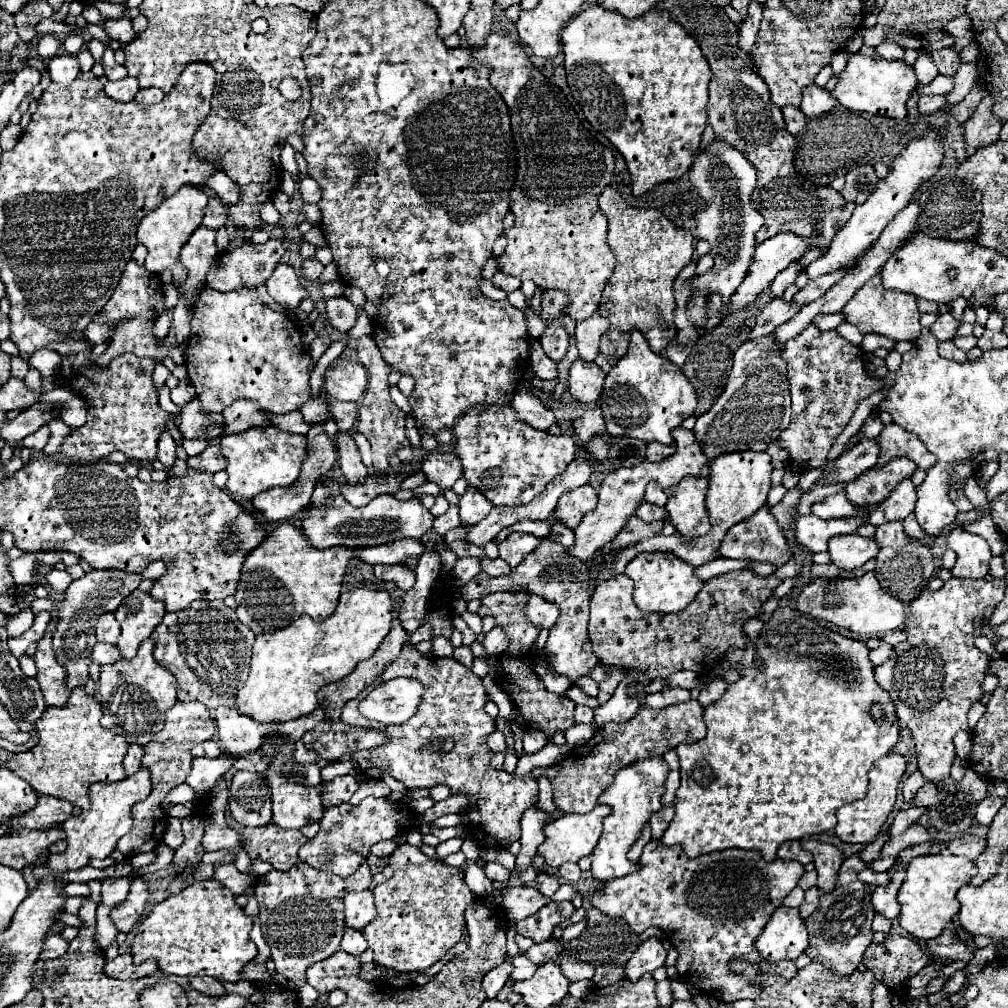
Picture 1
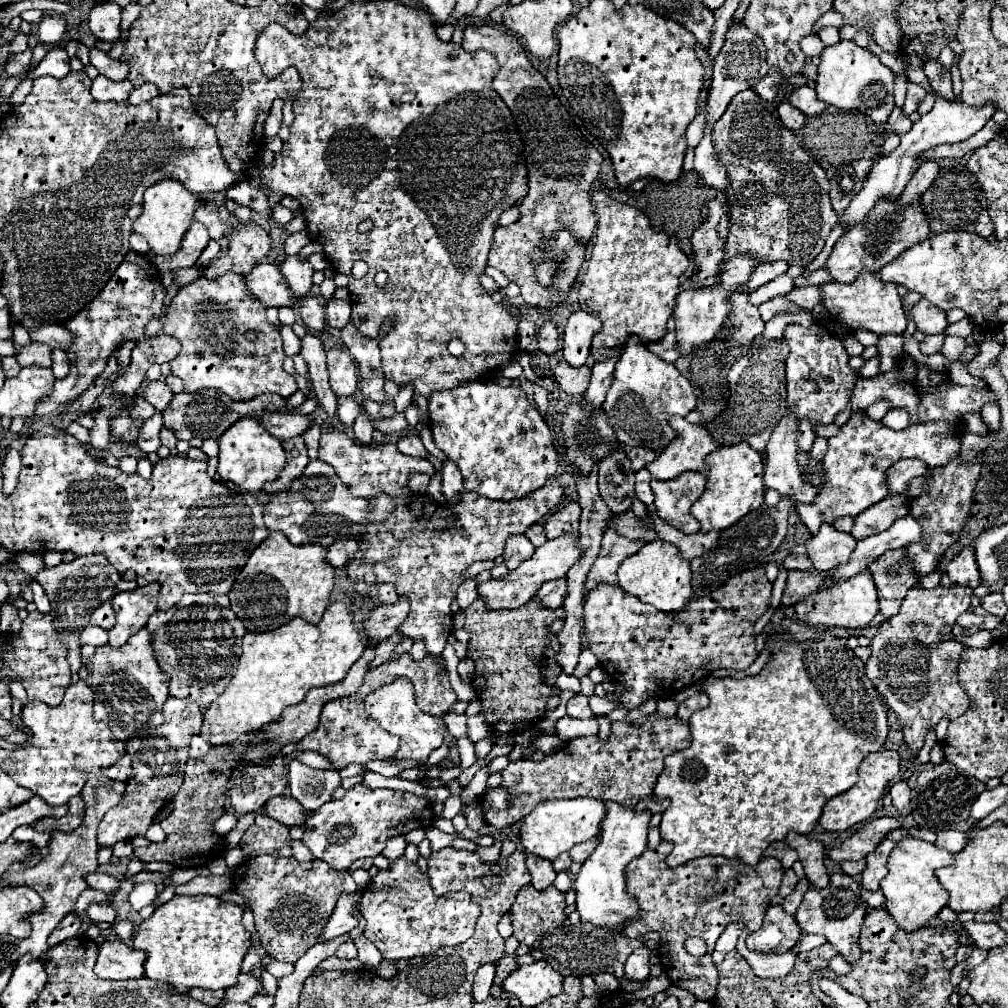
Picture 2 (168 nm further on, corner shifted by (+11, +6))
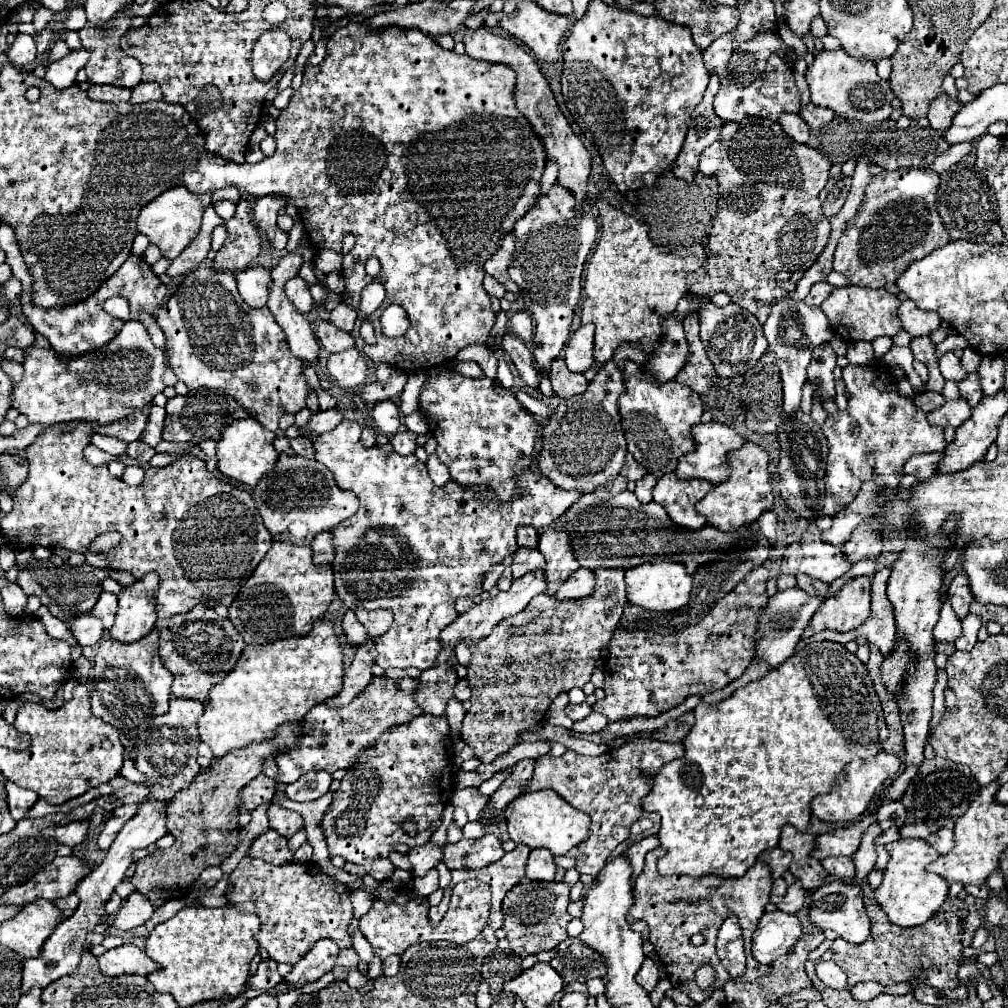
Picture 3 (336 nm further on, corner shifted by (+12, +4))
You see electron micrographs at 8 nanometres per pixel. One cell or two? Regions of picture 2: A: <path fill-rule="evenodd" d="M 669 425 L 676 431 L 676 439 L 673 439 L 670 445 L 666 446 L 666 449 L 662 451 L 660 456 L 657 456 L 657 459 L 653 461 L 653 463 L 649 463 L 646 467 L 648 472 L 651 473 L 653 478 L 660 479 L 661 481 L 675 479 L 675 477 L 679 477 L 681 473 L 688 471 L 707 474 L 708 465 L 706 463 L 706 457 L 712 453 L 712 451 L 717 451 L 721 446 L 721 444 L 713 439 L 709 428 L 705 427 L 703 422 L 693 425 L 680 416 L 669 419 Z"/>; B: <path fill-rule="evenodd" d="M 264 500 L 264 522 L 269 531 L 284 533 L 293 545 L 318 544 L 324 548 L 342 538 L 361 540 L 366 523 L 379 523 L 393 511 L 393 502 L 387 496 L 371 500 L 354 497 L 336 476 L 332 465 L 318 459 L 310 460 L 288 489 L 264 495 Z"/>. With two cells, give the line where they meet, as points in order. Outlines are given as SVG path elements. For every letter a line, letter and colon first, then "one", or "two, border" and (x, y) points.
A: one
B: one

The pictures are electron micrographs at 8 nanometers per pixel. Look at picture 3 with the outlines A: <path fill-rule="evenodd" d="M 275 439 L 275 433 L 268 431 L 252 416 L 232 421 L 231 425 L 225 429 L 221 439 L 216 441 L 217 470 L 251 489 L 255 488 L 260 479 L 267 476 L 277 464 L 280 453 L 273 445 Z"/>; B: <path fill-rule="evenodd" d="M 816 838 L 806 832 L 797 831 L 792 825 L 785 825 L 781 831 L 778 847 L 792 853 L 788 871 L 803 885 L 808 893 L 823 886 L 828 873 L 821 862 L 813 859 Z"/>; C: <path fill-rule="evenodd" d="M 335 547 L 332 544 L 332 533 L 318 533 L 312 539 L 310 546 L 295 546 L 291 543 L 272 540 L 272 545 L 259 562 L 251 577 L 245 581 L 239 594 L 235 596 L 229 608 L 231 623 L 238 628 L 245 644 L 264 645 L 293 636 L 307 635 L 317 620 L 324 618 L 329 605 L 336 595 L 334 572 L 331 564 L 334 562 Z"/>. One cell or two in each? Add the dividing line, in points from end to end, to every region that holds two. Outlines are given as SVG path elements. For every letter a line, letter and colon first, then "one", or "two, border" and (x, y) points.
A: one
B: one
C: two, border (310, 546), (314, 562), (317, 564), (328, 563), (330, 565)

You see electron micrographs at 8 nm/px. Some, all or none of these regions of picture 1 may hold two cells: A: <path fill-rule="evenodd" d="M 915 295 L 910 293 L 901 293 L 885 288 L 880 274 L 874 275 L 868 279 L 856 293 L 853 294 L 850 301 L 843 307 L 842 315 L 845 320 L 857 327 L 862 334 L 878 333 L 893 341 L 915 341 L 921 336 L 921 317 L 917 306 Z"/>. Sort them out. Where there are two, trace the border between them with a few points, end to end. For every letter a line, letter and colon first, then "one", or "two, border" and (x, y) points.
A: one

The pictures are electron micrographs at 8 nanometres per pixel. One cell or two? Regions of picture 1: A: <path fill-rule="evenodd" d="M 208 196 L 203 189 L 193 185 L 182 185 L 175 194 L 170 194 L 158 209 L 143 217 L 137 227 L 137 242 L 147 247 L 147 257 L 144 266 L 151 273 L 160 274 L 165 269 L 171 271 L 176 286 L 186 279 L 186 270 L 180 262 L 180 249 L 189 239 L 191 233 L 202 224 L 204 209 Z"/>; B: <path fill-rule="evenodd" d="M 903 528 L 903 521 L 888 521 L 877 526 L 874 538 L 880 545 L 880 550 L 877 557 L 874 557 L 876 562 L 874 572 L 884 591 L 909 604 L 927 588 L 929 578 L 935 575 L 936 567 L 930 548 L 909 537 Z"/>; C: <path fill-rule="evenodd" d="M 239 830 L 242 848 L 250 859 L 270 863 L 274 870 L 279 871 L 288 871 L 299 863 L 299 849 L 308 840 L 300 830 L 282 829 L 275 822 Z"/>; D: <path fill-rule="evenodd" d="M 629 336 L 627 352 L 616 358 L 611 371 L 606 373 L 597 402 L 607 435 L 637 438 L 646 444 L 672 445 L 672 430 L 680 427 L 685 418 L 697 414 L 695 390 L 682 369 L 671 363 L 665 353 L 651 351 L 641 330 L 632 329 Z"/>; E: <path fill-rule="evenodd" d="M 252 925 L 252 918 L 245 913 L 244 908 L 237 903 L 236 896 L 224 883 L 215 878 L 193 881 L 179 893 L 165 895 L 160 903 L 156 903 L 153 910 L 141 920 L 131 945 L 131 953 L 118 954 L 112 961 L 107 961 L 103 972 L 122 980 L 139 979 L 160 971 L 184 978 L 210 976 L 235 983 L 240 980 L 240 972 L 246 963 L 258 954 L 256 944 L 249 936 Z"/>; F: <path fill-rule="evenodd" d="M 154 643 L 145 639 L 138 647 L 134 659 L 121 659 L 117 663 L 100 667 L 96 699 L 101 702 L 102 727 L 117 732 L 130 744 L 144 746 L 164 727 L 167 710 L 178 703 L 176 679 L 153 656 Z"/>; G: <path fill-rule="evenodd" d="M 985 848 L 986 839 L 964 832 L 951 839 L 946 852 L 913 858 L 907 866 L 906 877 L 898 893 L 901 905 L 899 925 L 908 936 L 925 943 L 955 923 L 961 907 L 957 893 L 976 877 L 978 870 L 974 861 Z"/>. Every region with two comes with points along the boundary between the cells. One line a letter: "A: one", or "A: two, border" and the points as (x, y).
A: one
B: one
C: one
D: one
E: two, border (130, 954), (132, 960), (137, 964), (153, 958), (159, 970)
F: one
G: two, border (947, 851), (961, 855), (973, 862)

